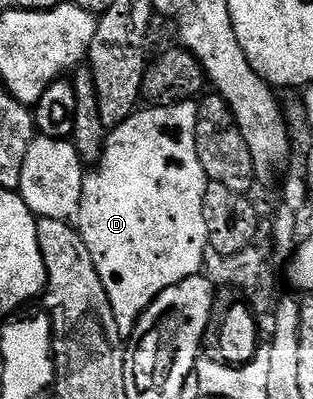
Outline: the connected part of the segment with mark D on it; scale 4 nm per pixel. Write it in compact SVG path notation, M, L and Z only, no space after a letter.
M188 100L178 102L176 105L172 106L158 106L156 108L153 107L140 107L137 108L134 113L132 113L128 119L126 119L121 125L113 128L111 132L105 136L104 139L104 151L100 155L100 160L98 164L95 166L96 169L93 171L85 172L84 175L84 186L82 187L82 195L80 196L80 211L76 214L74 221L78 226L78 232L80 234L80 238L84 240L86 243L86 251L90 251L90 259L96 270L98 271L98 275L102 279L102 287L106 287L106 295L108 296L108 302L110 303L110 307L113 308L114 319L117 321L118 331L120 332L120 336L124 339L131 338L132 332L136 330L136 321L143 315L148 309L148 304L159 295L162 291L166 291L166 287L174 287L174 283L182 283L186 279L190 279L191 277L197 276L204 268L204 255L210 249L208 243L208 232L206 231L206 215L204 214L204 196L206 195L206 187L208 186L209 179L204 174L204 168L202 167L202 163L198 159L198 147L196 146L196 111L198 105L195 100Z

